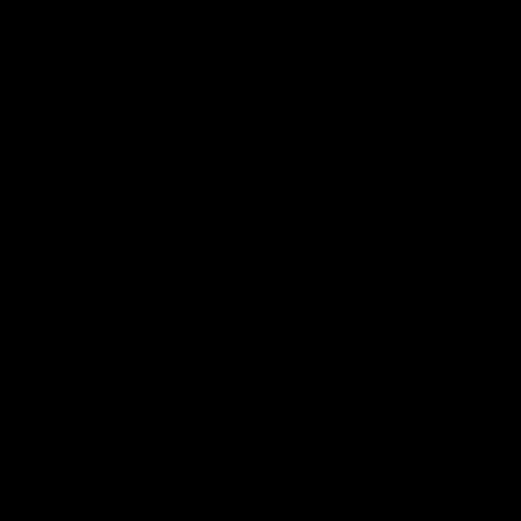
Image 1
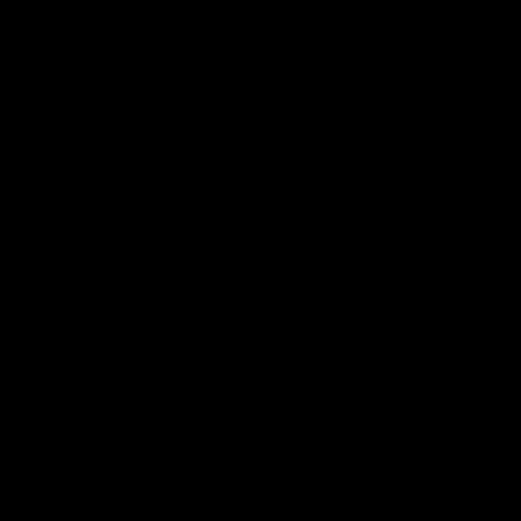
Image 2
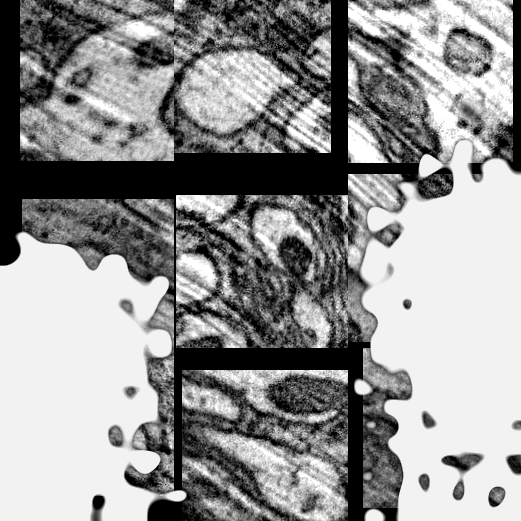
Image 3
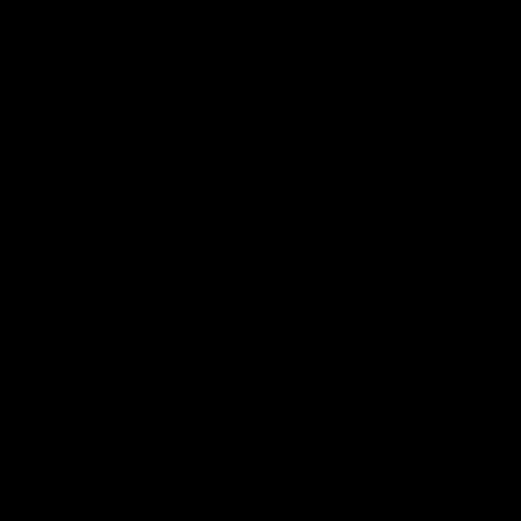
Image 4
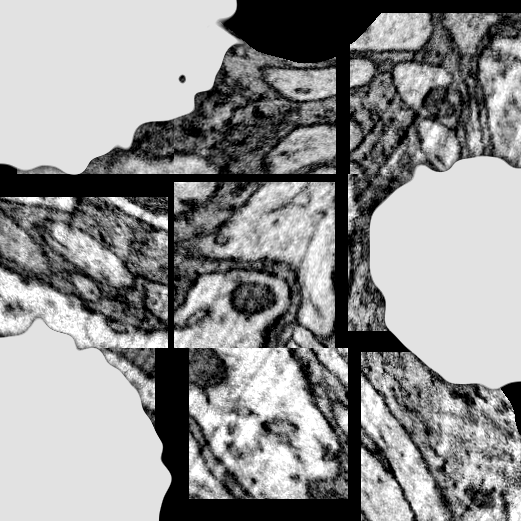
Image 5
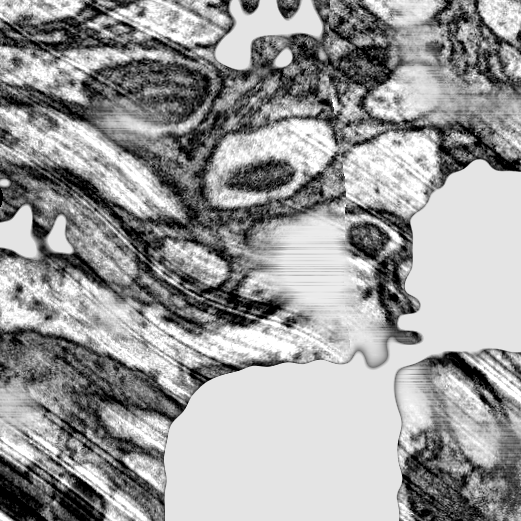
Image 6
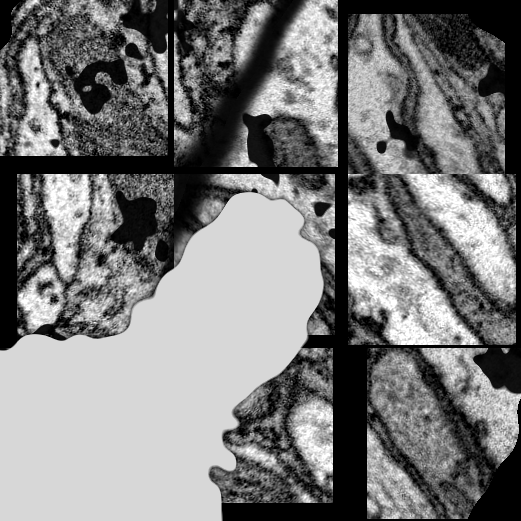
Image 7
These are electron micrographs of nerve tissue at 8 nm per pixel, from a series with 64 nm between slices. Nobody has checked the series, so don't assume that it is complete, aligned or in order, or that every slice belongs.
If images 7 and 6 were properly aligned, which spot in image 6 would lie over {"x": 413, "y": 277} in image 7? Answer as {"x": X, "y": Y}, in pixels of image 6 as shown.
{"x": 124, "y": 354}

